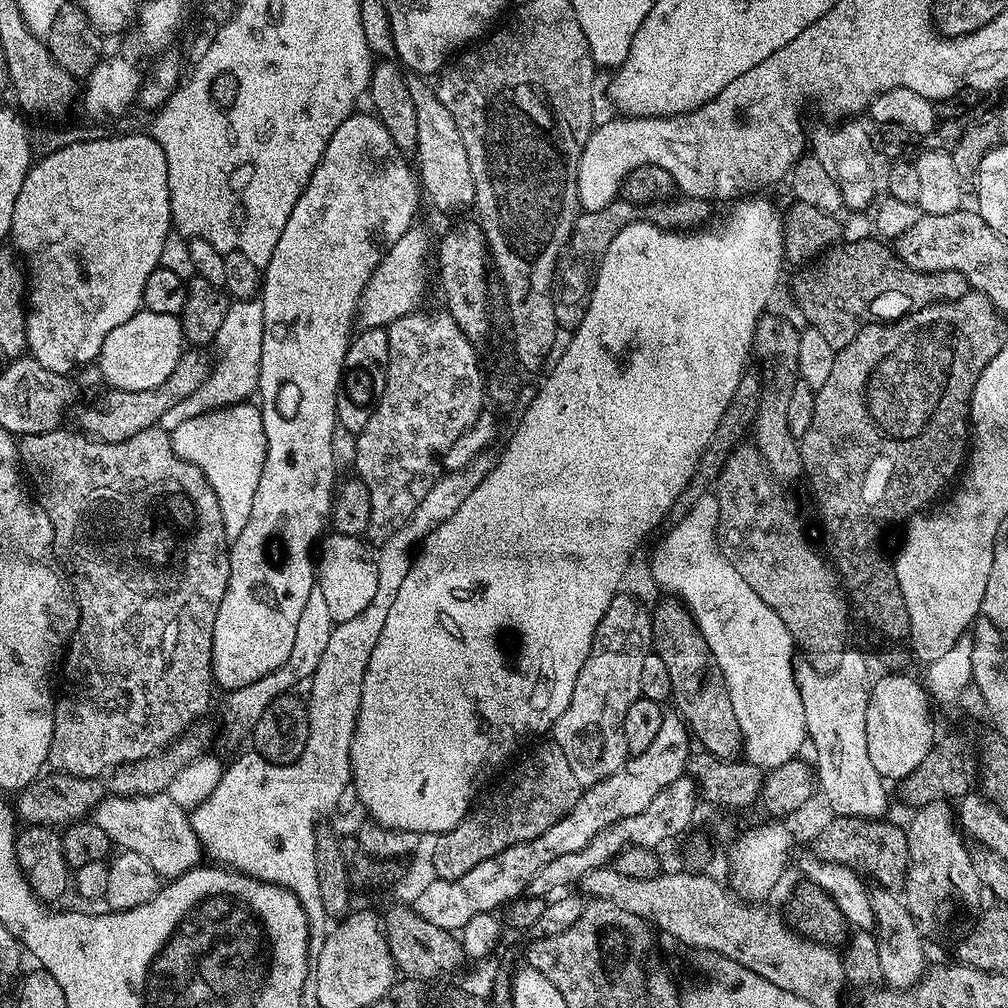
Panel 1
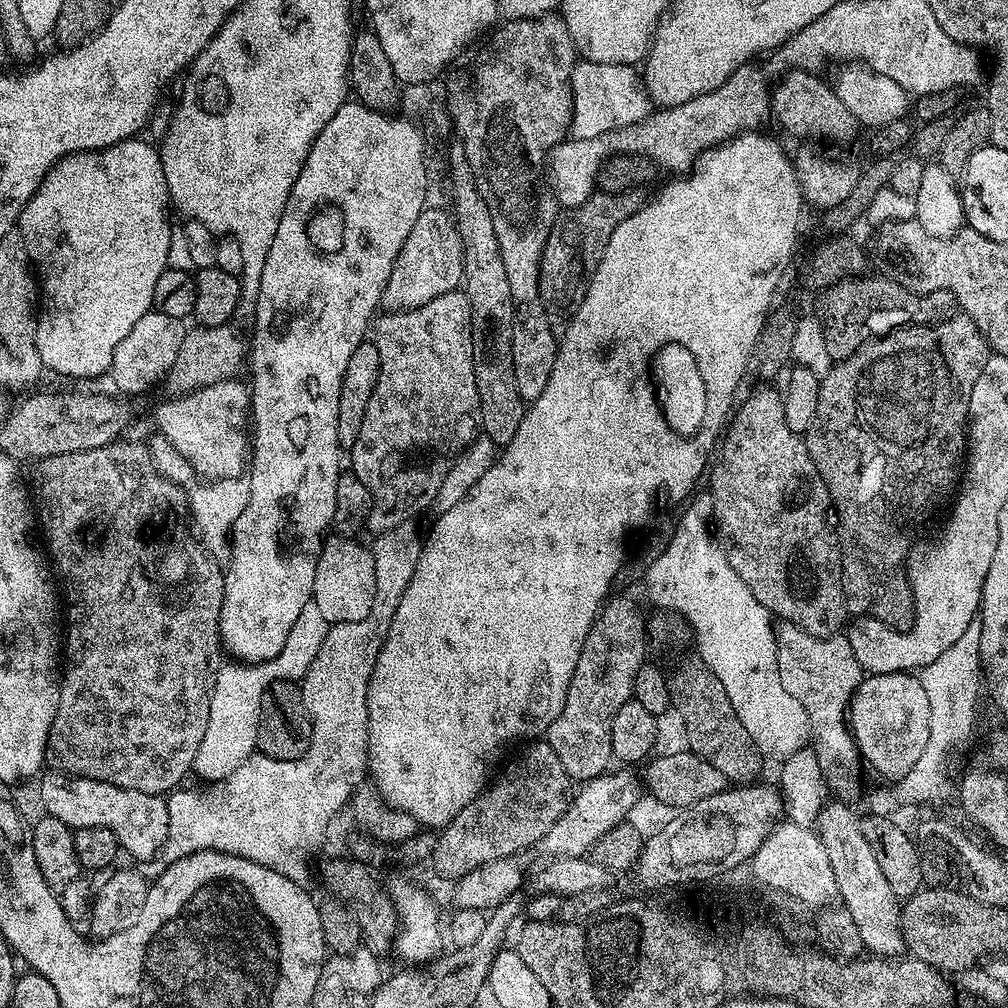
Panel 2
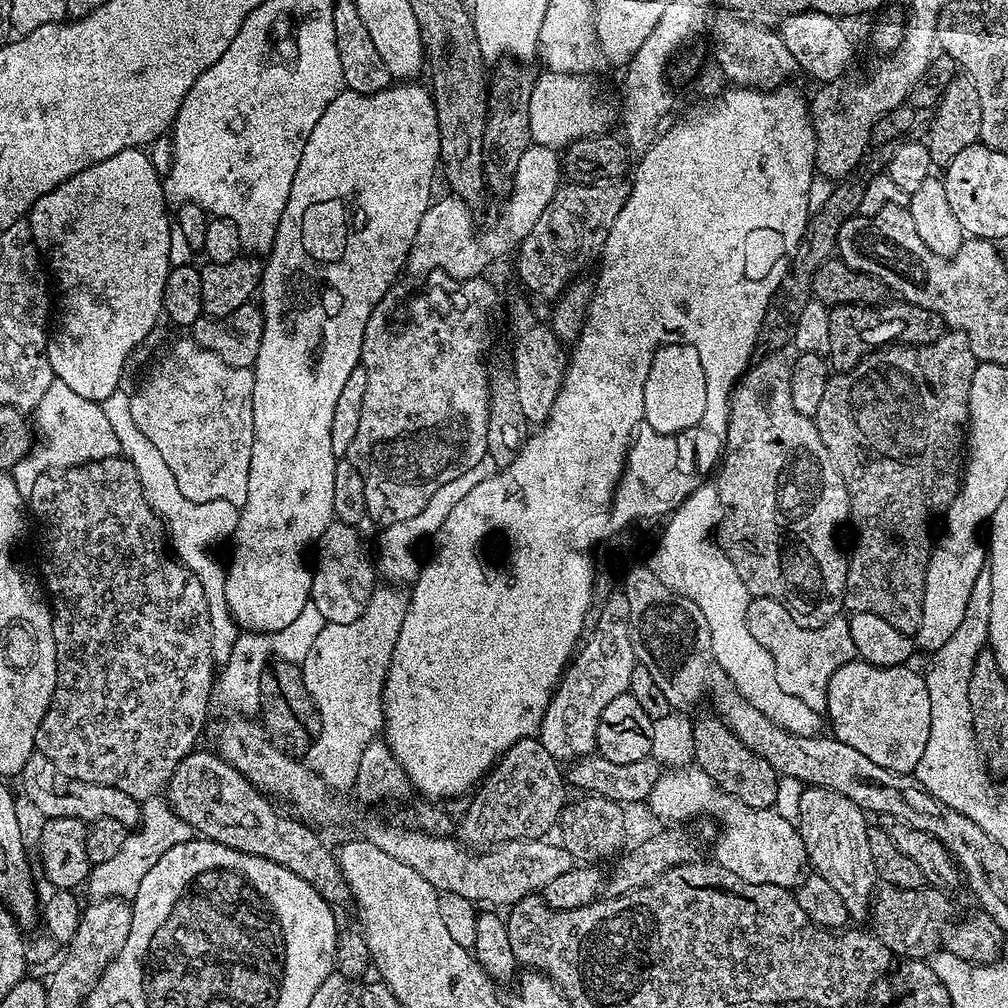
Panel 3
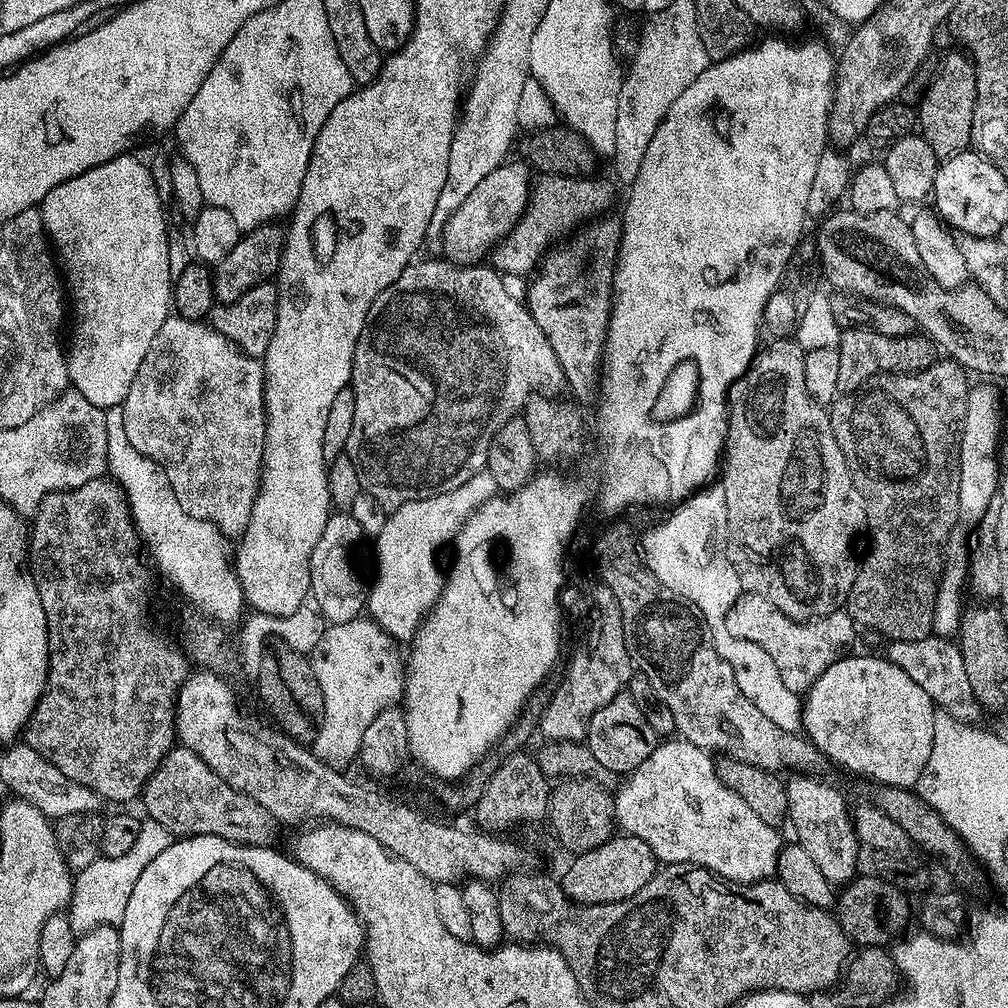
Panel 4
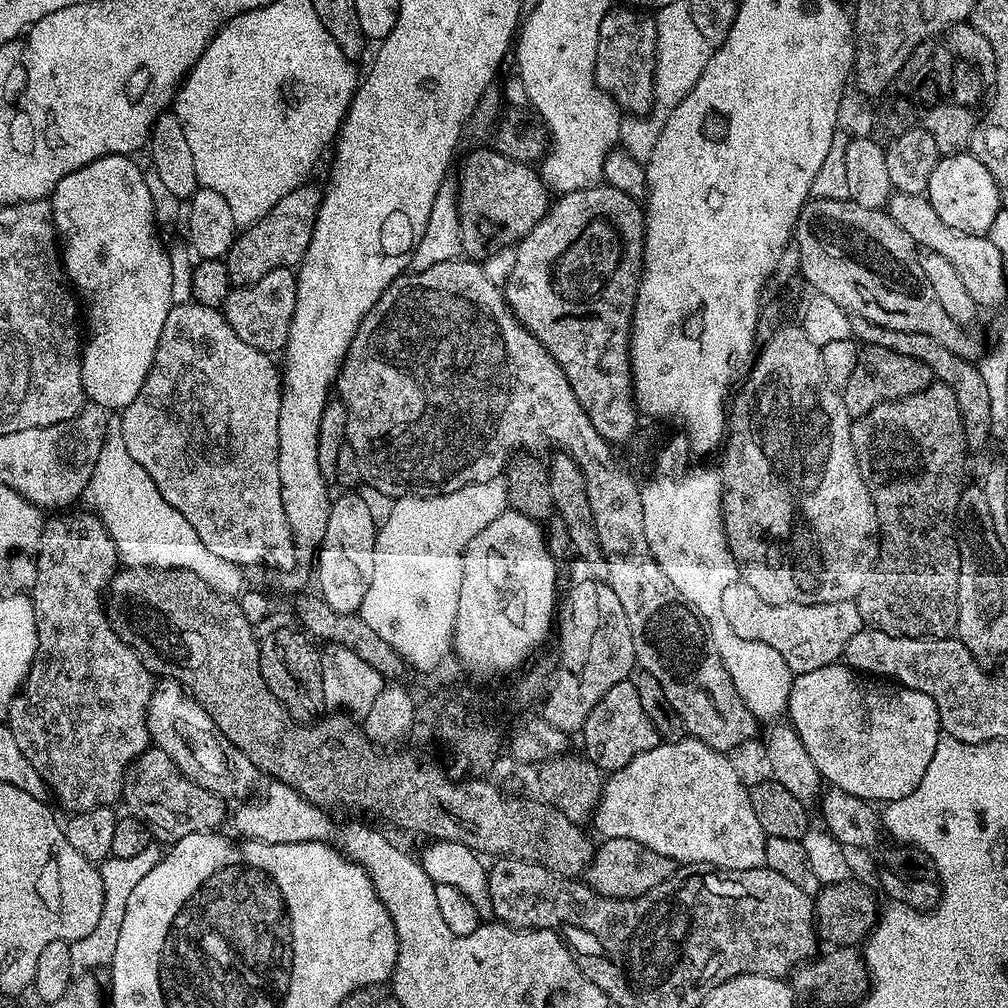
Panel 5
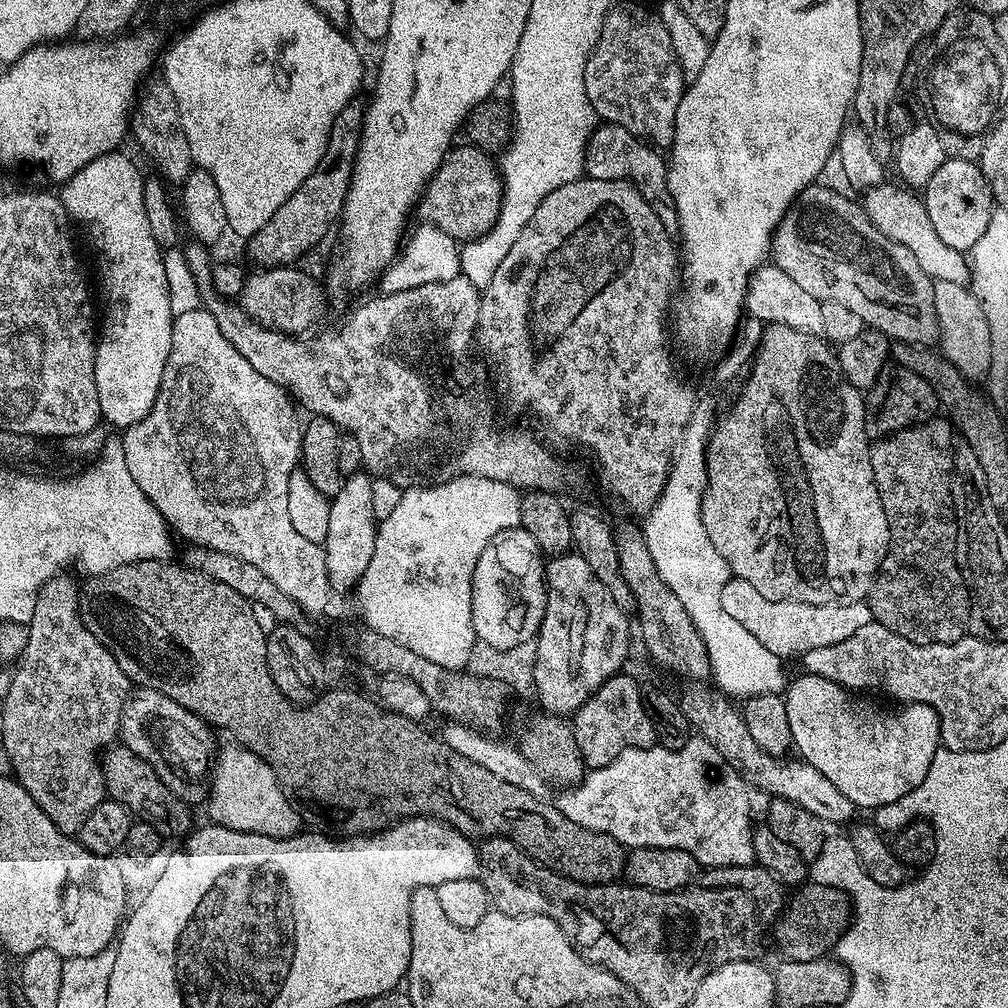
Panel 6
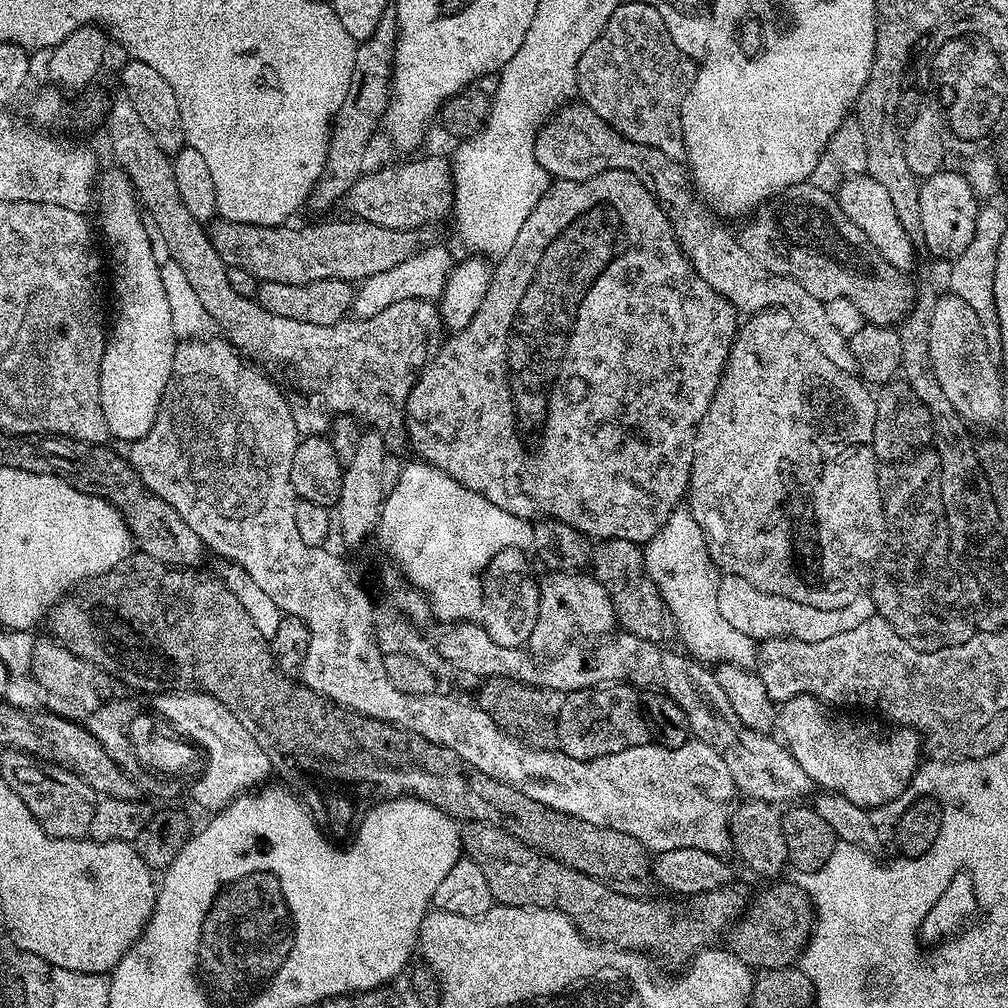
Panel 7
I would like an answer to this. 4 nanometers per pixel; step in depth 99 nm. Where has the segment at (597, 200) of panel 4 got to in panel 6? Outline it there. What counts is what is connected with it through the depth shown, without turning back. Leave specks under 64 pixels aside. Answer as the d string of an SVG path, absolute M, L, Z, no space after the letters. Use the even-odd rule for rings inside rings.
M460 143L444 155L444 161L429 178L414 212L421 216L423 223L433 224L457 242L467 242L479 240L491 230L502 207L502 181L489 153L470 143Z

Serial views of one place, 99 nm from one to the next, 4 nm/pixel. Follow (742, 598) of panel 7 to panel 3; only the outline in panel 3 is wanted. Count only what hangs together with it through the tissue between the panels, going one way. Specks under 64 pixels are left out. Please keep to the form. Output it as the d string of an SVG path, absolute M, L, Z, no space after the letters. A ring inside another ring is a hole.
M752 596L748 601L746 626L750 634L758 638L758 643L764 647L766 654L774 658L774 674L778 678L778 686L782 686L786 694L806 702L810 710L823 713L828 707L830 678L839 668L858 656L848 620L843 615L838 615L817 628L799 628L794 618L790 618L786 606L774 598Z

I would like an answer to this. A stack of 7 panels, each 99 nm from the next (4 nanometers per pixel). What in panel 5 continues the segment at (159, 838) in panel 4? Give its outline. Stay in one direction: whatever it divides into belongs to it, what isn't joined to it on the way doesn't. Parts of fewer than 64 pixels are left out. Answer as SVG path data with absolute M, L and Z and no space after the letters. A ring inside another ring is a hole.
M150 846L142 850L142 854L134 854L134 858L122 858L117 860L109 858L99 865L102 886L104 887L104 901L102 902L102 918L98 918L98 926L94 928L81 940L71 941L70 958L73 965L80 970L94 970L90 968L100 968L111 965L114 954L118 950L118 938L122 930L122 918L126 918L126 902L128 895L150 874L150 870L156 864L162 855L161 849L156 846Z

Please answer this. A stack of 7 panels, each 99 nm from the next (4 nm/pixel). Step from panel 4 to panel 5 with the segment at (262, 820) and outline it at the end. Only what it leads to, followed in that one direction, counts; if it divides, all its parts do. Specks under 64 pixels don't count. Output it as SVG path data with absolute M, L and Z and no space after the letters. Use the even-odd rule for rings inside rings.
M150 746L128 767L128 774L124 777L122 800L123 803L128 803L127 811L141 820L155 839L157 836L160 840L168 840L167 842L175 842L199 832L216 832L219 824L223 820L225 823L226 820L225 801L210 790L206 790L201 784L195 784L190 777L183 776L174 761L161 748L155 746Z

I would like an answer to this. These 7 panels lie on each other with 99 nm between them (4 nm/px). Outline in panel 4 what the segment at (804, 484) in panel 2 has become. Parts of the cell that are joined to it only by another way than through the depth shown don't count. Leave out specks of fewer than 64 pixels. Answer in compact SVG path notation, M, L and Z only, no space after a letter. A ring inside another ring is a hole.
M777 338L767 346L761 347L752 357L752 363L744 371L744 375L732 383L726 392L726 435L722 453L722 487L726 494L726 518L728 534L726 551L732 557L732 565L740 579L740 587L744 592L753 592L778 606L782 614L799 620L817 620L819 616L829 616L834 611L843 609L848 599L848 591L852 589L858 569L858 556L852 553L852 539L865 529L864 499L854 486L854 478L846 466L846 458L838 446L832 433L832 418L829 409L820 404L806 388L805 351L792 338Z

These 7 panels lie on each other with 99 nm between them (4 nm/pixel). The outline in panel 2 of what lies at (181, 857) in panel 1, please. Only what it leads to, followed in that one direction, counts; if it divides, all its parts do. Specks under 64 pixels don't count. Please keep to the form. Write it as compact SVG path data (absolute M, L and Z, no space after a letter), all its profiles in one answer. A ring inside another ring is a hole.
M59 770L49 771L49 776L41 775L40 804L49 816L58 818L58 822L66 822L66 826L73 830L77 828L105 828L114 834L125 853L129 852L139 862L147 862L159 852L160 847L168 837L168 801L164 796L142 794L142 790L114 786L110 782L91 780L85 776L70 776Z

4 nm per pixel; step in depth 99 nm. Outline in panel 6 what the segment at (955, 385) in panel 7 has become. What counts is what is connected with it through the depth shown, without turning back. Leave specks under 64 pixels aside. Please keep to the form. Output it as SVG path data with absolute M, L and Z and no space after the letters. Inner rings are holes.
M934 280L934 314L938 318L939 351L969 382L983 381L992 365L990 354L990 322L982 314L982 306L968 284Z

